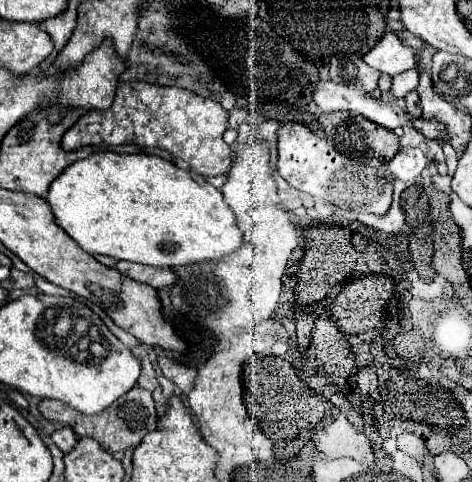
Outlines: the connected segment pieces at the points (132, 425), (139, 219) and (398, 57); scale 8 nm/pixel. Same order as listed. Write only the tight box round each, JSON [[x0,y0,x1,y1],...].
[[38,387,156,453],[46,151,242,267],[362,31,416,77]]

